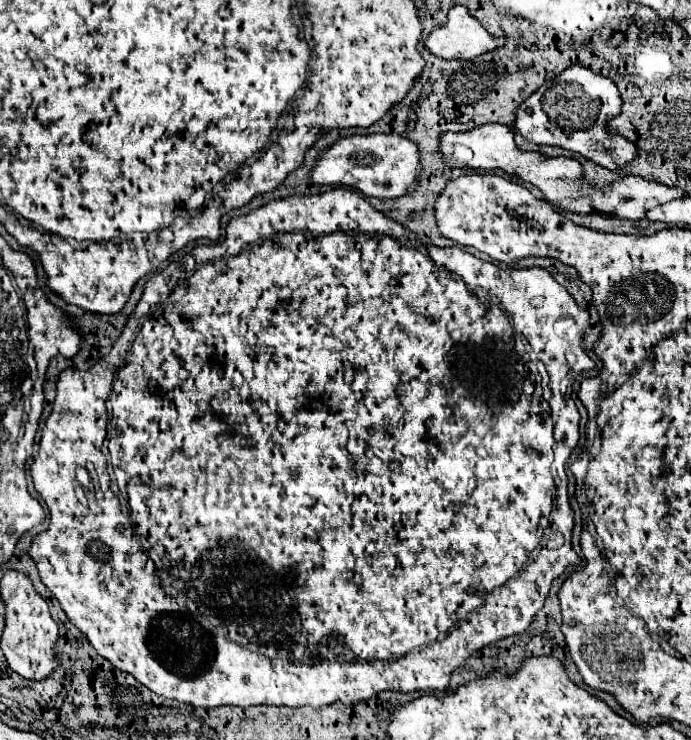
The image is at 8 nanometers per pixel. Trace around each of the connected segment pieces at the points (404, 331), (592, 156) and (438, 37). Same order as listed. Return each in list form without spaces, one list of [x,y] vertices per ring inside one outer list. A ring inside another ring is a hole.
[[[333,188],[333,190],[329,190],[329,192],[323,192],[323,194],[317,194],[317,196],[297,196],[297,195],[295,195],[295,196],[290,196],[290,197],[287,197],[287,198],[284,198],[284,199],[278,199],[278,200],[273,200],[273,201],[271,201],[271,202],[269,202],[269,203],[267,203],[267,204],[266,204],[266,205],[264,205],[264,206],[262,206],[262,207],[260,207],[260,208],[258,208],[258,209],[256,209],[256,210],[253,210],[253,212],[249,212],[249,214],[245,214],[245,216],[237,216],[237,218],[233,218],[233,220],[231,220],[231,222],[229,222],[229,224],[227,224],[227,228],[225,228],[225,240],[223,240],[223,242],[219,242],[219,244],[211,244],[211,246],[197,246],[197,248],[195,248],[195,250],[193,250],[193,252],[189,252],[189,254],[185,254],[185,256],[183,256],[183,258],[181,258],[181,260],[177,260],[177,262],[169,262],[169,266],[167,266],[167,268],[163,268],[163,270],[161,270],[161,272],[159,272],[159,274],[153,274],[153,276],[151,276],[151,278],[149,278],[149,280],[147,280],[147,284],[145,284],[145,290],[143,290],[143,296],[141,296],[141,300],[139,300],[139,304],[137,304],[137,308],[135,308],[135,312],[133,312],[133,314],[131,314],[131,316],[129,316],[129,322],[127,322],[127,326],[125,326],[125,330],[123,330],[123,338],[121,338],[121,342],[125,342],[125,334],[127,334],[127,342],[133,342],[133,344],[131,344],[131,348],[129,348],[129,350],[127,350],[127,354],[125,354],[125,358],[123,358],[123,360],[119,360],[119,358],[116,358],[116,349],[112,349],[112,350],[111,350],[111,351],[110,351],[110,354],[108,354],[108,355],[106,355],[106,356],[104,356],[104,357],[103,357],[103,358],[101,358],[101,359],[100,359],[100,360],[98,360],[98,361],[97,361],[97,362],[95,362],[95,363],[94,363],[94,364],[93,364],[93,365],[92,365],[92,366],[91,366],[91,368],[89,368],[89,370],[73,370],[73,368],[67,368],[67,370],[63,370],[63,372],[61,372],[61,374],[59,374],[59,382],[57,382],[57,398],[55,398],[55,402],[53,402],[53,412],[51,412],[51,416],[49,416],[49,418],[47,418],[47,422],[45,422],[45,430],[43,430],[43,438],[41,438],[41,442],[39,442],[39,452],[37,452],[37,456],[35,456],[35,460],[33,460],[33,464],[31,464],[31,476],[33,476],[33,484],[35,484],[35,490],[37,490],[37,492],[39,492],[39,496],[41,496],[41,498],[43,498],[43,500],[45,500],[45,504],[47,504],[47,508],[49,508],[49,514],[51,514],[51,520],[49,520],[49,528],[47,528],[47,530],[45,530],[45,532],[43,532],[43,534],[39,534],[39,536],[37,536],[37,538],[35,538],[35,540],[33,540],[33,544],[31,544],[31,548],[29,548],[29,550],[31,550],[31,552],[29,552],[29,556],[31,556],[31,558],[33,558],[33,560],[35,560],[35,564],[37,564],[37,570],[39,570],[39,576],[41,576],[41,582],[43,582],[43,584],[45,584],[45,586],[47,586],[47,588],[49,588],[49,592],[51,592],[51,594],[53,594],[53,598],[57,598],[57,600],[59,600],[59,604],[61,604],[61,608],[63,608],[63,612],[65,612],[65,614],[67,614],[67,618],[69,618],[69,620],[71,620],[71,622],[73,622],[73,626],[77,626],[77,628],[79,628],[79,630],[81,630],[81,632],[83,632],[83,634],[85,634],[85,636],[87,636],[87,640],[89,640],[89,642],[91,642],[91,646],[93,646],[93,648],[95,648],[95,650],[97,650],[97,652],[99,652],[99,654],[101,654],[101,656],[103,656],[103,658],[107,658],[107,660],[109,660],[109,662],[111,662],[111,664],[113,664],[113,666],[115,666],[115,668],[119,668],[119,670],[125,670],[125,672],[129,672],[129,674],[133,674],[133,676],[135,676],[135,678],[137,678],[137,680],[139,680],[139,682],[141,682],[141,684],[145,684],[145,686],[147,686],[147,688],[149,688],[149,690],[151,690],[151,692],[155,692],[155,694],[159,694],[159,696],[163,696],[163,698],[171,698],[171,700],[179,700],[179,702],[187,702],[187,704],[193,704],[193,706],[205,706],[205,708],[217,708],[217,706],[225,706],[225,704],[233,704],[233,706],[241,706],[241,708],[247,708],[247,706],[257,706],[257,704],[273,704],[273,706],[291,706],[291,708],[297,708],[297,706],[305,706],[305,704],[309,704],[309,706],[313,706],[313,708],[321,708],[321,706],[325,706],[325,704],[333,704],[333,702],[337,702],[337,700],[339,700],[339,702],[343,702],[343,704],[353,704],[353,702],[359,702],[359,700],[365,700],[365,698],[371,698],[371,696],[373,696],[373,694],[377,694],[377,692],[383,692],[383,690],[395,690],[395,692],[413,692],[413,690],[445,690],[445,688],[447,688],[447,684],[449,684],[449,676],[451,676],[451,672],[453,672],[453,670],[455,670],[455,668],[459,668],[459,664],[463,664],[463,662],[465,662],[465,660],[467,660],[467,656],[471,656],[471,654],[473,654],[473,652],[475,652],[475,650],[479,650],[479,648],[483,648],[483,646],[489,646],[489,644],[493,644],[493,642],[497,642],[497,641],[499,641],[499,640],[501,640],[501,639],[502,639],[502,638],[505,638],[505,637],[509,637],[509,636],[513,636],[513,635],[517,635],[517,634],[521,634],[521,633],[522,633],[522,632],[525,632],[525,630],[527,630],[527,626],[529,626],[529,624],[531,624],[531,620],[533,620],[533,616],[535,616],[535,614],[537,614],[537,612],[539,612],[539,610],[541,610],[541,608],[543,608],[543,604],[545,604],[545,598],[547,598],[547,592],[549,592],[549,588],[551,588],[551,582],[553,582],[553,580],[555,580],[555,578],[557,578],[557,576],[561,576],[561,574],[563,574],[563,570],[565,570],[565,568],[567,568],[567,566],[579,566],[579,564],[581,564],[581,558],[579,558],[579,556],[577,556],[577,552],[575,552],[575,550],[573,550],[573,544],[571,544],[571,534],[573,534],[573,508],[571,508],[571,504],[569,504],[569,496],[567,496],[567,474],[565,474],[565,464],[567,464],[567,458],[569,458],[569,456],[571,456],[571,452],[573,452],[573,448],[575,448],[575,446],[577,446],[577,440],[579,440],[579,412],[577,412],[577,408],[575,408],[575,402],[573,402],[573,400],[571,400],[571,394],[573,394],[573,390],[571,390],[571,388],[573,388],[573,382],[575,382],[575,380],[577,380],[577,378],[579,378],[579,376],[581,376],[581,374],[583,374],[583,372],[585,372],[585,370],[589,370],[589,368],[593,368],[593,366],[595,366],[595,364],[591,364],[591,366],[589,366],[589,362],[593,362],[593,360],[591,360],[591,358],[589,358],[589,356],[587,356],[587,354],[585,354],[585,350],[583,350],[583,346],[581,346],[581,342],[583,342],[583,336],[585,336],[585,330],[587,330],[587,328],[589,328],[589,326],[591,326],[591,322],[589,322],[589,312],[587,312],[587,310],[583,310],[583,308],[579,308],[579,306],[577,306],[577,302],[575,302],[575,300],[574,300],[574,298],[573,298],[573,297],[572,297],[572,296],[571,296],[571,295],[570,295],[570,294],[569,294],[569,292],[567,292],[567,290],[565,290],[565,288],[563,288],[563,286],[561,286],[561,284],[559,284],[559,282],[557,282],[557,280],[555,280],[555,278],[553,278],[553,276],[551,276],[551,274],[549,274],[549,272],[547,272],[547,270],[543,270],[543,268],[527,268],[527,270],[515,270],[515,268],[513,268],[513,270],[503,270],[503,268],[499,268],[499,266],[495,266],[495,264],[491,264],[491,262],[485,262],[485,260],[479,260],[479,258],[475,258],[475,256],[473,256],[473,254],[469,254],[469,252],[465,252],[465,250],[459,250],[459,248],[437,248],[437,246],[432,246],[432,245],[426,245],[426,246],[429,246],[429,256],[431,256],[431,258],[433,258],[433,260],[431,260],[431,258],[429,258],[429,256],[427,256],[427,254],[425,254],[425,252],[421,252],[421,250],[417,250],[417,248],[413,248],[413,246],[405,246],[405,244],[403,244],[403,242],[399,242],[399,240],[409,240],[409,242],[413,242],[413,240],[415,240],[415,236],[413,236],[413,234],[411,234],[411,232],[407,232],[407,230],[405,230],[405,228],[403,228],[403,226],[401,226],[401,224],[399,224],[399,222],[395,222],[395,220],[391,220],[391,218],[389,218],[389,217],[387,217],[387,216],[385,216],[385,214],[381,214],[381,212],[377,212],[377,210],[375,210],[375,208],[373,208],[373,206],[371,206],[371,204],[369,204],[369,202],[367,202],[367,200],[365,200],[365,198],[363,198],[363,196],[359,196],[359,194],[357,194],[357,192],[353,192],[353,190],[347,190],[347,188]],[[492,305],[497,305],[497,306],[499,306],[499,308],[501,308],[501,310],[503,310],[503,311],[504,311],[504,310],[505,310],[505,311],[504,311],[504,312],[505,312],[505,313],[506,313],[506,315],[507,315],[507,317],[508,317],[508,319],[509,319],[509,321],[510,321],[510,323],[511,323],[511,324],[512,324],[512,325],[513,325],[513,326],[515,326],[515,330],[517,330],[517,332],[519,332],[519,334],[517,334],[517,332],[515,332],[515,330],[513,330],[513,328],[511,328],[511,326],[509,326],[509,328],[507,328],[507,330],[503,330],[503,332],[501,332],[501,334],[493,334],[493,318],[489,318],[489,316],[485,316],[485,314],[487,314],[487,309],[488,309],[488,308],[489,308],[489,307],[491,307],[491,306],[492,306]],[[521,334],[523,334],[523,336],[525,336],[525,338],[527,338],[527,342],[529,342],[529,344],[531,344],[531,348],[533,348],[533,350],[535,350],[535,354],[537,354],[537,359],[538,359],[538,360],[540,360],[540,361],[541,361],[541,362],[543,362],[543,364],[544,364],[544,365],[545,365],[545,368],[546,368],[546,371],[547,371],[547,373],[548,373],[548,374],[549,374],[549,379],[550,379],[550,381],[549,381],[549,388],[550,388],[550,389],[551,389],[551,391],[552,391],[552,398],[551,398],[551,399],[550,399],[550,401],[549,401],[549,404],[550,404],[550,408],[551,408],[551,409],[553,409],[553,418],[555,418],[555,462],[553,462],[553,422],[551,422],[551,418],[549,418],[549,404],[547,404],[547,402],[545,402],[545,398],[543,398],[543,394],[541,394],[541,390],[543,390],[543,388],[541,388],[541,376],[539,376],[539,372],[537,372],[537,366],[535,366],[535,362],[533,362],[533,352],[531,352],[531,350],[529,350],[529,344],[527,344],[527,342],[525,342],[525,338],[521,338]],[[453,360],[459,360],[459,362],[461,362],[461,364],[463,364],[463,368],[461,368],[461,372],[463,372],[463,374],[451,374],[451,372],[450,372],[450,370],[453,370],[453,368],[459,368],[459,366],[453,366],[453,364],[455,364],[455,362],[453,362]],[[77,468],[95,468],[95,470],[91,470],[91,474],[89,474],[89,482],[87,482],[87,484],[81,484],[81,482],[79,482],[79,478],[77,478]],[[553,532],[559,532],[559,534],[563,534],[563,546],[559,546],[559,548],[549,548],[549,546],[547,546],[547,542],[549,542],[549,538],[551,538],[551,534],[553,534]],[[533,550],[535,550],[535,554],[533,554],[533,558],[531,558],[531,562],[529,562],[529,564],[527,564],[527,566],[525,566],[525,568],[523,568],[523,570],[521,570],[521,572],[519,572],[519,574],[517,574],[517,570],[519,570],[519,568],[521,568],[521,566],[523,566],[523,564],[525,564],[525,562],[527,562],[527,558],[529,558],[529,554],[531,554],[531,552],[533,552]],[[245,588],[277,588],[277,590],[245,590]],[[443,632],[445,632],[445,636],[443,636],[443,638],[441,638],[441,640],[437,640],[437,636],[439,636],[439,634],[443,634]]]
[[[575,64],[533,92],[517,108],[517,118],[511,128],[533,144],[555,144],[605,168],[613,168],[617,164],[625,166],[635,158],[635,148],[621,134],[607,128],[609,120],[621,114],[621,106],[623,102],[613,80]]]
[[[453,6],[445,24],[431,30],[425,48],[443,60],[471,60],[501,44],[503,40],[489,36],[465,6]]]

